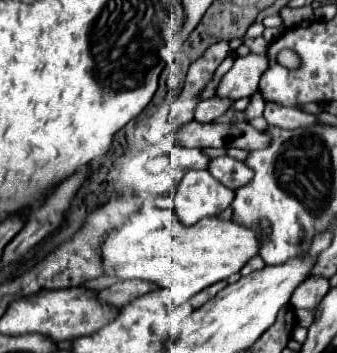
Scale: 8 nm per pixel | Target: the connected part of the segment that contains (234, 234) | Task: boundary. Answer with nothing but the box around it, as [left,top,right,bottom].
[101,208,267,302]

